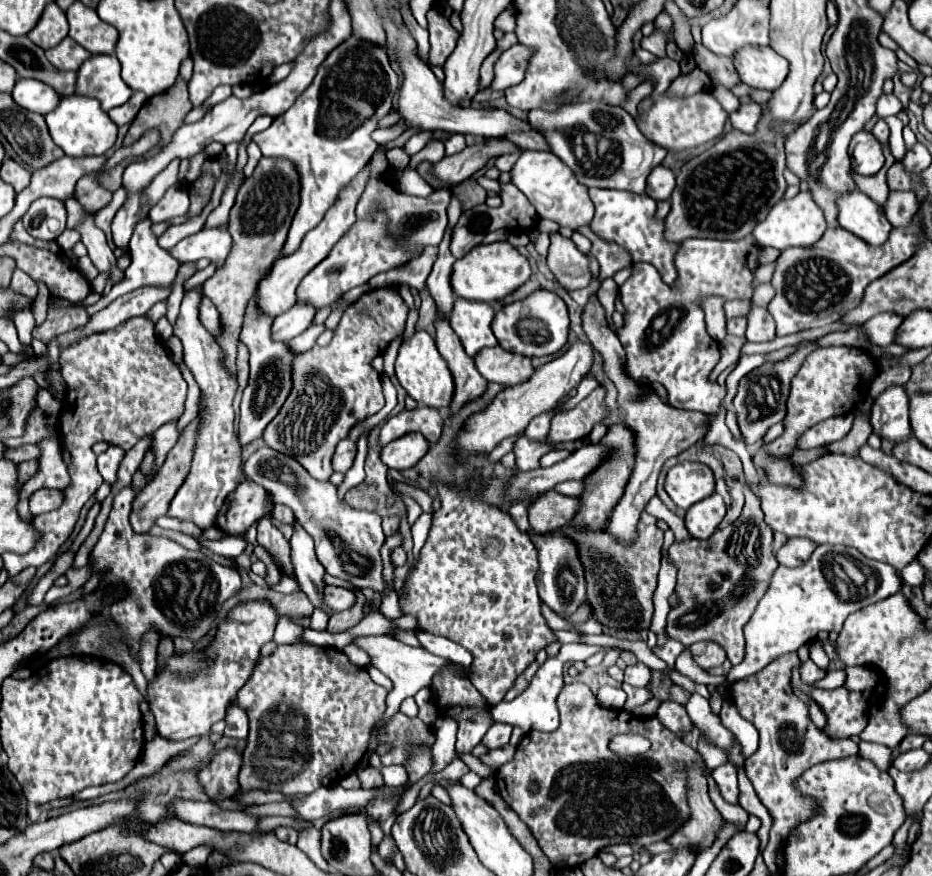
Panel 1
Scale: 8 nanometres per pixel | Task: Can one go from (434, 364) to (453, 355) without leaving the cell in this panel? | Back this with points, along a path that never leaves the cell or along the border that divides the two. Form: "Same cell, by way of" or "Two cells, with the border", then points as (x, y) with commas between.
Two cells, with the border (435, 339), (439, 354), (447, 362), (455, 385), (453, 400), (451, 400), (446, 413)

